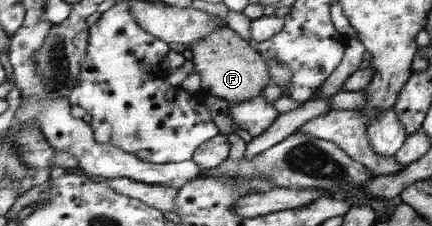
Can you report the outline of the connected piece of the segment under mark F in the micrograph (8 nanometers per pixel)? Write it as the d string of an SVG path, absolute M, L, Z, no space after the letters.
M222 24L217 31L207 34L207 37L195 41L190 50L193 53L191 61L201 76L201 88L204 94L221 98L233 105L261 96L263 88L267 88L272 84L270 73L268 72L269 67L265 60L261 58L259 51L255 50L253 45L246 39L239 37L239 34L227 27L226 24Z

